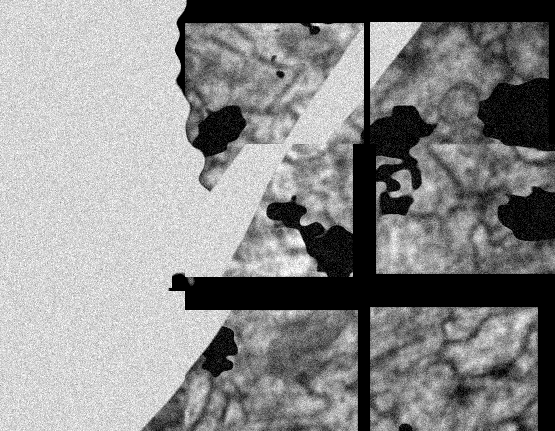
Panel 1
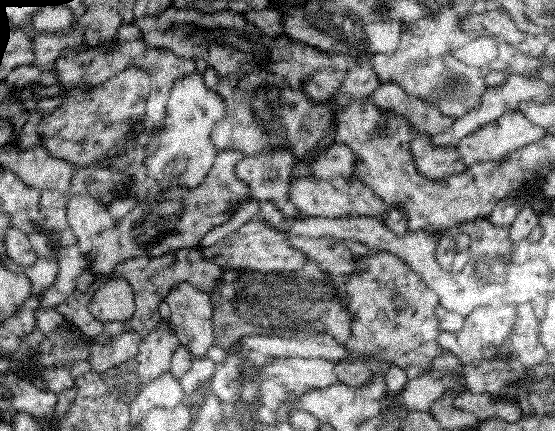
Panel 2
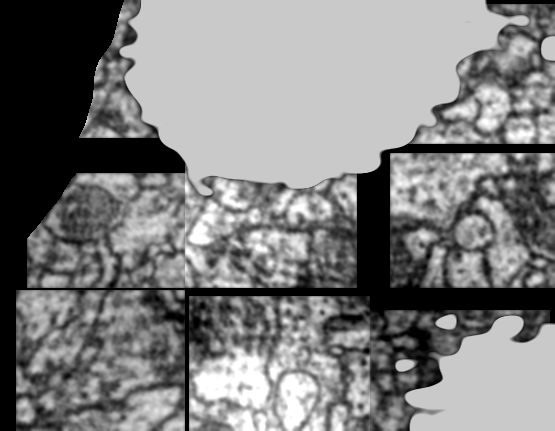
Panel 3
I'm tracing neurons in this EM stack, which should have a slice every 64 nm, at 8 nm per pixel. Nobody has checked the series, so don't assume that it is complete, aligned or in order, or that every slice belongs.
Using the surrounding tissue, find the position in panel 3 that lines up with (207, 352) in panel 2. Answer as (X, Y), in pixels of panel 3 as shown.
(382, 349)

